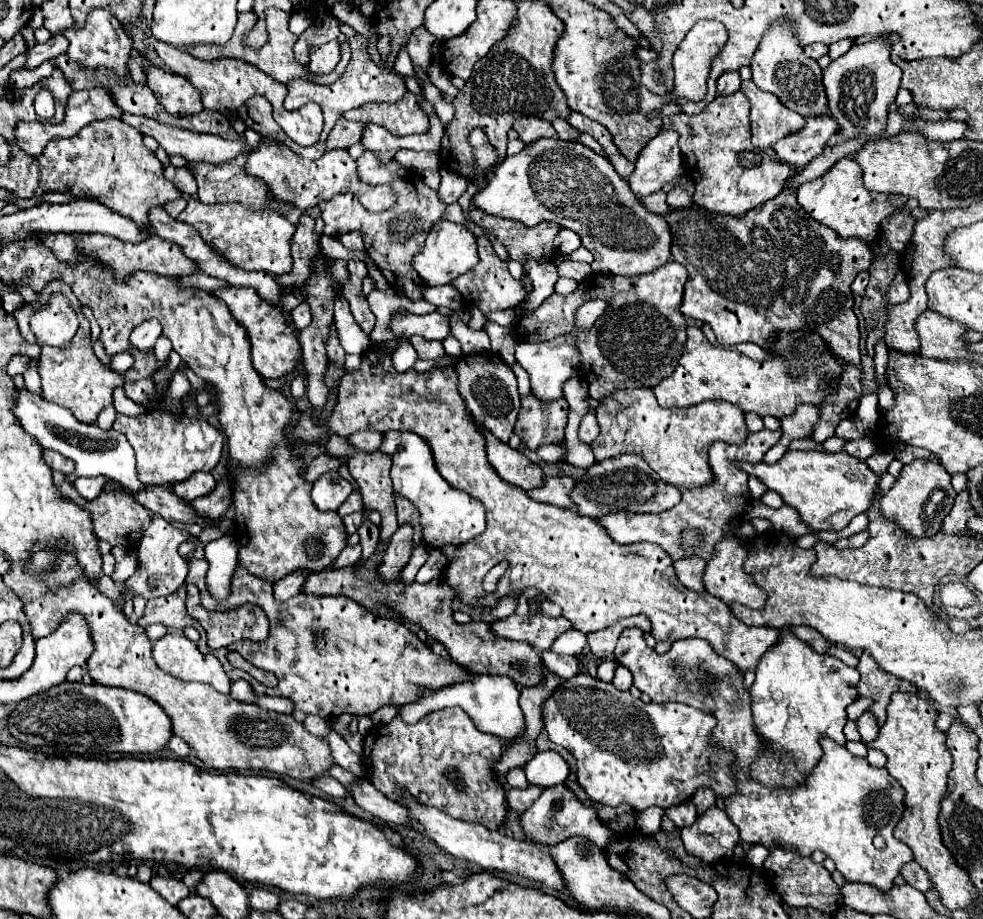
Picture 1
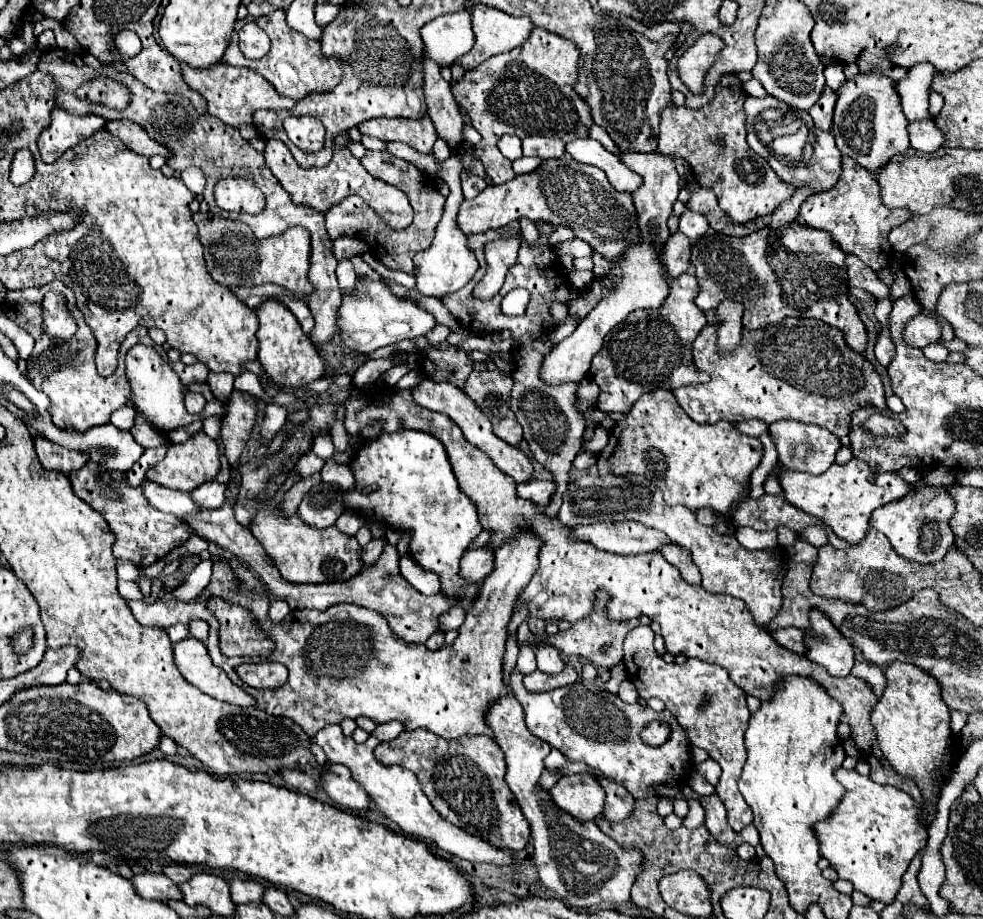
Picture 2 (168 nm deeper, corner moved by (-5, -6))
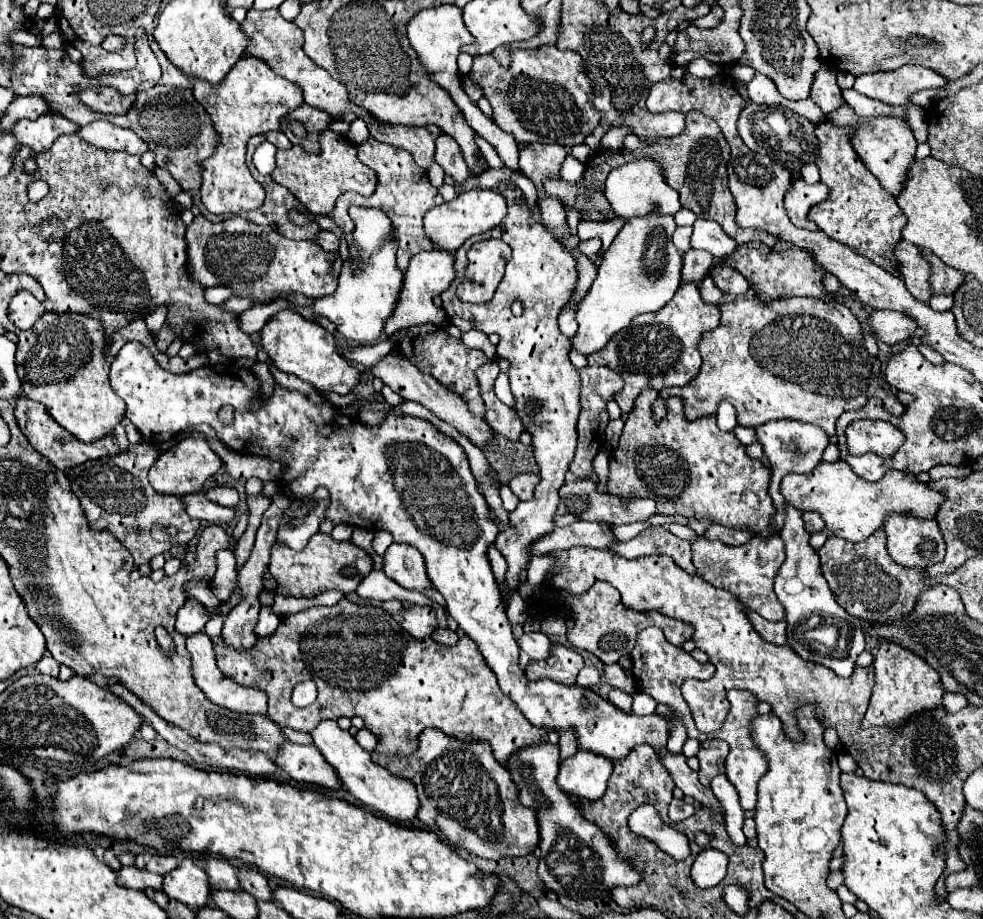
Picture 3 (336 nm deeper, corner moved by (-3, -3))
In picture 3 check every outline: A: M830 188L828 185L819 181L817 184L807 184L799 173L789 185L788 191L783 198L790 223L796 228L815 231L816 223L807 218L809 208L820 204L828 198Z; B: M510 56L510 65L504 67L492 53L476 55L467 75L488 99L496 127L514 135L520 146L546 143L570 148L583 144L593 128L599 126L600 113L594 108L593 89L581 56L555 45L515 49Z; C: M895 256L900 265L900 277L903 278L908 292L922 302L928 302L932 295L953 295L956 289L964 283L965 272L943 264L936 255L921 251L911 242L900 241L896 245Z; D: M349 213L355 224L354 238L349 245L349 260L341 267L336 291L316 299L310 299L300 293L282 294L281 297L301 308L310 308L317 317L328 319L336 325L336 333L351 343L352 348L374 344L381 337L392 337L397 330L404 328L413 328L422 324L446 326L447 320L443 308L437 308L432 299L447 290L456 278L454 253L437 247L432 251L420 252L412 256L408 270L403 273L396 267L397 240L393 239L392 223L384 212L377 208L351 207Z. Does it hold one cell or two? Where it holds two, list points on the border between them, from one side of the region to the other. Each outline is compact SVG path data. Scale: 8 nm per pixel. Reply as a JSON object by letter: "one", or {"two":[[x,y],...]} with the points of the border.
{"A":"one","B":"one","C":{"two":[[921,251],[920,255],[928,263],[928,283],[933,294]]},"D":{"two":[[404,273],[398,302],[383,327],[384,335]]}}

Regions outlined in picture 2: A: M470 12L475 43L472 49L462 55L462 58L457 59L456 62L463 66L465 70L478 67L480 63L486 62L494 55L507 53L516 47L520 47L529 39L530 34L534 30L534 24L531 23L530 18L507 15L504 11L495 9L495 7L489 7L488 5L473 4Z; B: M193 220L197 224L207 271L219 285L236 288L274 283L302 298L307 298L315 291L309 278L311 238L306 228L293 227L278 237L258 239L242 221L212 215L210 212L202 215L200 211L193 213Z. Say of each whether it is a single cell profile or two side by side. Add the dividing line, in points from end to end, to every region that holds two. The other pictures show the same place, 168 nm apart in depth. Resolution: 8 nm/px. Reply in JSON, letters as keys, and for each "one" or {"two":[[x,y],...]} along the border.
{"A":"one","B":"one"}

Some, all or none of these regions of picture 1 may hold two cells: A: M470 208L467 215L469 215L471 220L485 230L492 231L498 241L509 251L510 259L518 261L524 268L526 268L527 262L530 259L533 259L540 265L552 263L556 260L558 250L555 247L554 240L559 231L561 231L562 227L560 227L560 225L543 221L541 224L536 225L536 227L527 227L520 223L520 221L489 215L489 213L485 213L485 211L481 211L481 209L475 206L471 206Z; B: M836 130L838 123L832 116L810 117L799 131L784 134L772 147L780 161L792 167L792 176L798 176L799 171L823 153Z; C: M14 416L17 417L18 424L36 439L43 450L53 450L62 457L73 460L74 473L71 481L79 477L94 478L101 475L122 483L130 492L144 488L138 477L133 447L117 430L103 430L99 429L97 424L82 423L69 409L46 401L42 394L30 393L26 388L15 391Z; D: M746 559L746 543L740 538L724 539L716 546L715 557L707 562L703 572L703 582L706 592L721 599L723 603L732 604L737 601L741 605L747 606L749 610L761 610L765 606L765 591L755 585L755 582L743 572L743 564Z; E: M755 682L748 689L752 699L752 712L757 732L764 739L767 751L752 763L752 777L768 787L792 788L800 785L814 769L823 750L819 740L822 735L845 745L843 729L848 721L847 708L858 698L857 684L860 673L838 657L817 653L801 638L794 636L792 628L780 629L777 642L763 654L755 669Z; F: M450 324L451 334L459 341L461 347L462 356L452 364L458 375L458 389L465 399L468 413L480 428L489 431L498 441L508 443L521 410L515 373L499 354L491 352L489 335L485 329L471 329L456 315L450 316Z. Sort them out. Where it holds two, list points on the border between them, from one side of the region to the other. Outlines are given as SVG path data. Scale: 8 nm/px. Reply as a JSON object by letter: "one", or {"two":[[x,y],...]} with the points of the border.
{"A":"one","B":"one","C":"one","D":"one","E":"one","F":{"two":[[490,352],[476,353],[462,354]]}}

